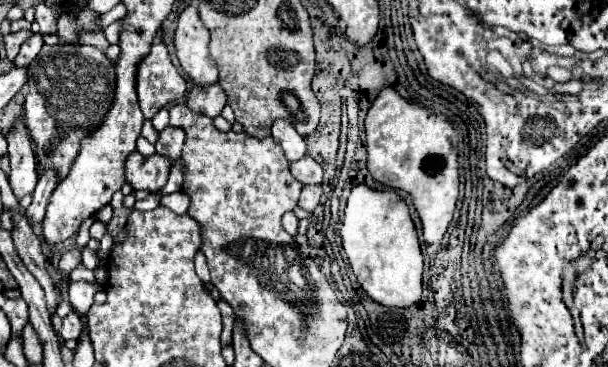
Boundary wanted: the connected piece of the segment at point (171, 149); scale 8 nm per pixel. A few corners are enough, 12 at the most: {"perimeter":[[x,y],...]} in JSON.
{"perimeter":[[165,128],[155,144],[171,164],[181,158],[185,132]]}

